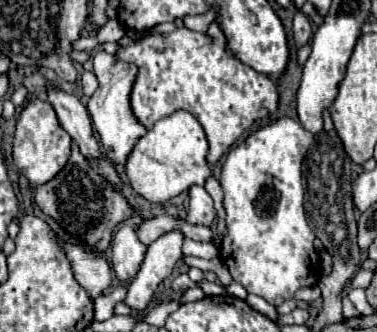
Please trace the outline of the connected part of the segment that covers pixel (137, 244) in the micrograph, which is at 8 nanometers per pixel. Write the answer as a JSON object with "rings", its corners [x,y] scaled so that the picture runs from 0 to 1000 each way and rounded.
{"rings":[[[355,651],[345,663],[334,663],[302,723],[297,723],[297,807],[313,843],[345,843],[361,831],[366,807],[377,801],[382,765],[387,765],[387,741],[366,723],[355,681],[371,675],[377,657]]]}

